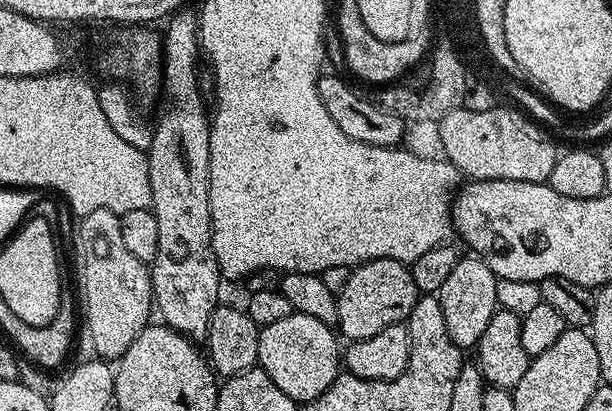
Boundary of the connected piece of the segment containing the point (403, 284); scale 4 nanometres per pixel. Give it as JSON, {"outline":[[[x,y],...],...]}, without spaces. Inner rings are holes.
{"outline":[[[380,258],[352,267],[347,284],[343,284],[336,296],[336,329],[342,335],[345,333],[346,339],[358,342],[367,336],[375,336],[375,332],[383,332],[383,328],[404,323],[411,308],[415,308],[419,291],[413,279],[412,269],[406,263]]]}

